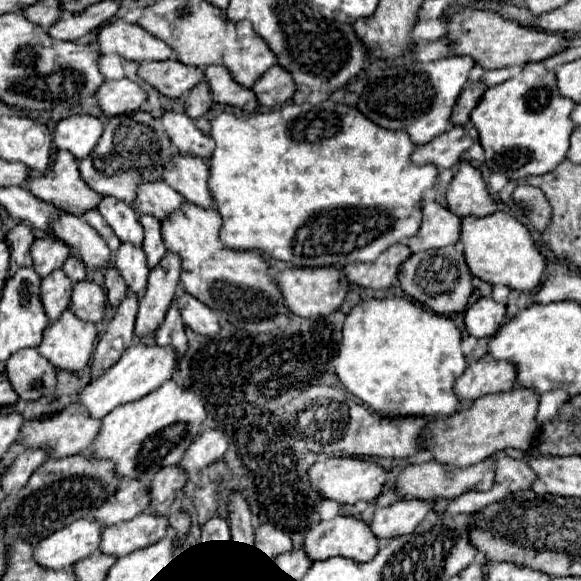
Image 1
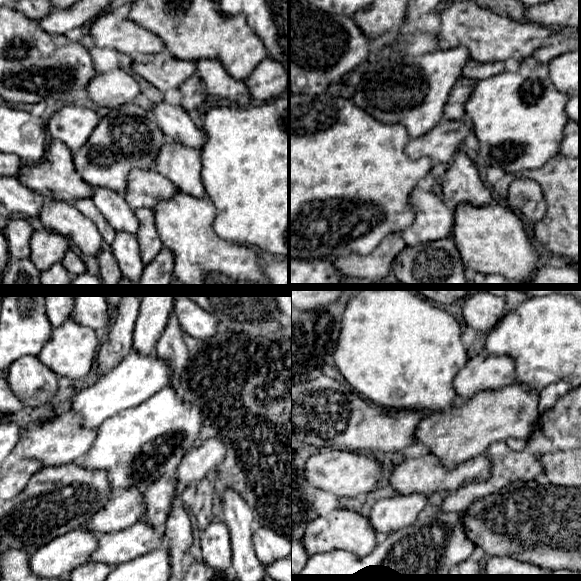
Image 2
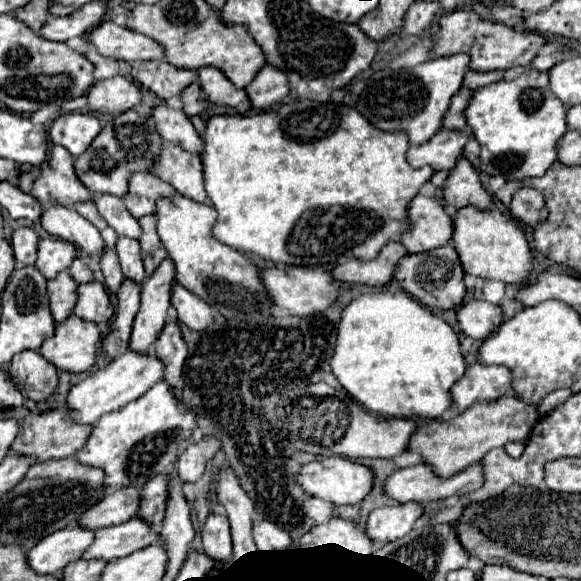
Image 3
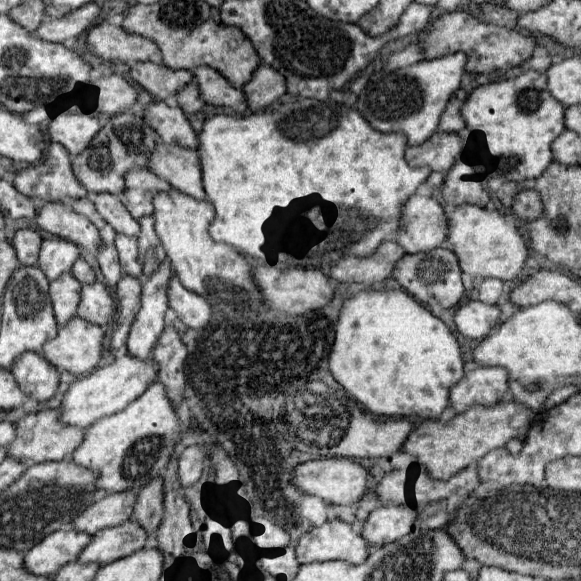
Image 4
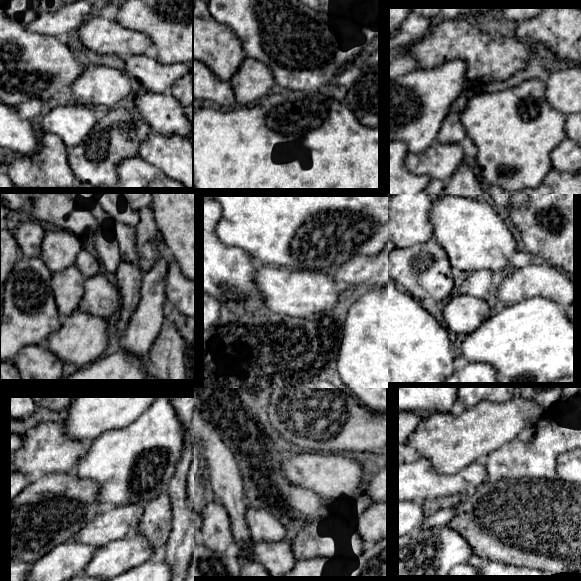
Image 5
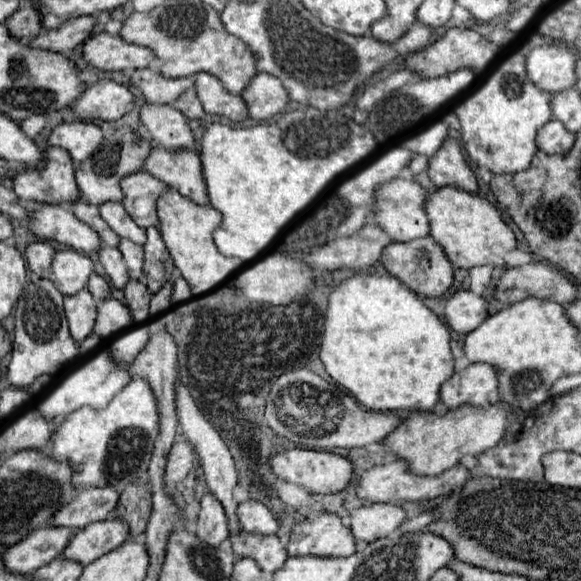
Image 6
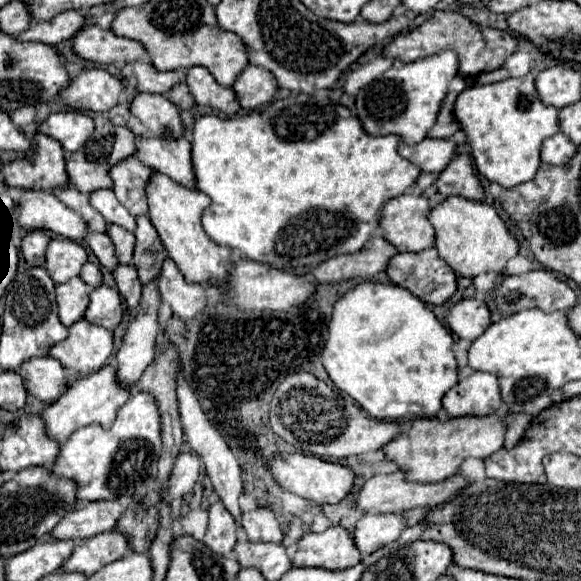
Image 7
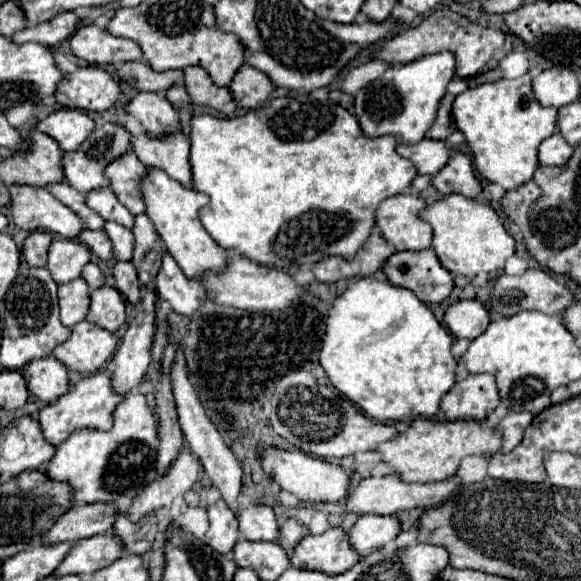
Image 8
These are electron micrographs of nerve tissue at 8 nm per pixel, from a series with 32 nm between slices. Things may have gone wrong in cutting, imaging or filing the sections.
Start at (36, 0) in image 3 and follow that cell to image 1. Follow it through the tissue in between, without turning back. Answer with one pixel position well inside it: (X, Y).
(45, 12)

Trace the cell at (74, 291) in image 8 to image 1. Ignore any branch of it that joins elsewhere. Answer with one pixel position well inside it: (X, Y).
(57, 289)

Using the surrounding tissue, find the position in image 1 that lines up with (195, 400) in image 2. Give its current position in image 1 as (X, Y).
(195, 394)

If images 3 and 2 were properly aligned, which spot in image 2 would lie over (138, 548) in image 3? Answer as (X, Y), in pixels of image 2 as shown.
(138, 554)

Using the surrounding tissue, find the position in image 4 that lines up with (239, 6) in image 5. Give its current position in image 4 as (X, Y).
(249, 12)

